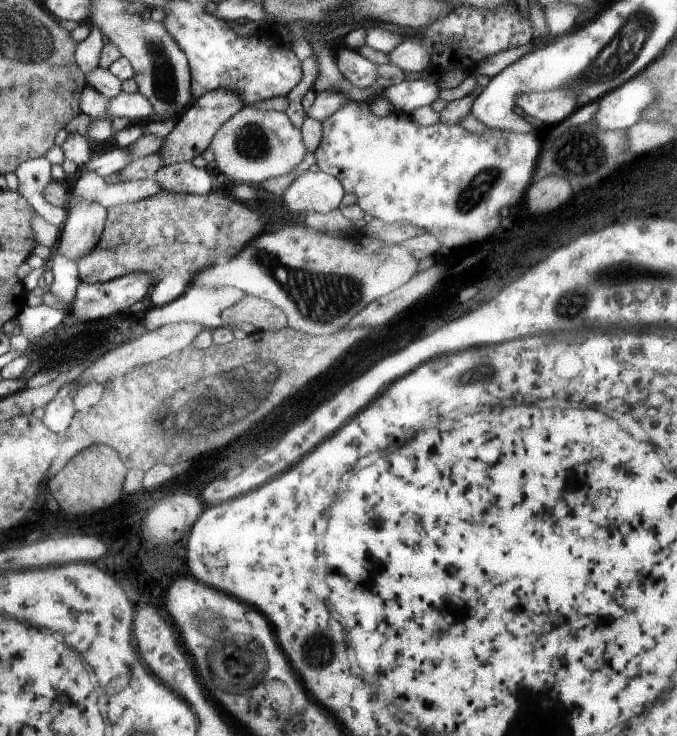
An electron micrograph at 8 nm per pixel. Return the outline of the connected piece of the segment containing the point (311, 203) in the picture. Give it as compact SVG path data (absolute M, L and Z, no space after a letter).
M318 169L315 172L303 171L303 174L292 180L282 190L280 197L285 202L285 206L294 214L299 214L299 212L326 213L340 206L344 193L343 187L337 178Z

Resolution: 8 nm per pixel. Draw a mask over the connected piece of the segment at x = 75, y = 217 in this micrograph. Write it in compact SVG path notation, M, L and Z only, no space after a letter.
M77 202L60 228L56 251L73 262L85 257L98 244L106 215L107 208L100 204Z

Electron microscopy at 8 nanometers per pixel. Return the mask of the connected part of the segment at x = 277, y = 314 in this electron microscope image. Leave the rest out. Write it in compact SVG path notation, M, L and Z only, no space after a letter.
M243 295L241 300L224 308L220 318L232 330L242 322L254 326L255 331L276 331L286 326L286 315L279 307L253 295Z

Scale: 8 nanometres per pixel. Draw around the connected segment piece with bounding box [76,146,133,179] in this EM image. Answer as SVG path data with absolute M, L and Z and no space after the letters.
M127 147L113 148L99 156L88 158L82 165L77 167L77 176L92 172L102 179L110 174L117 173L120 168L123 168L133 159L130 157Z

